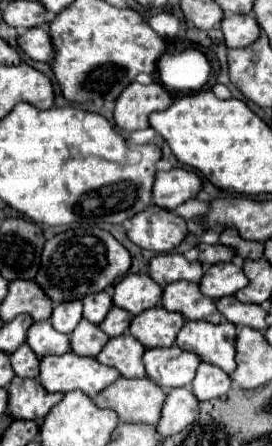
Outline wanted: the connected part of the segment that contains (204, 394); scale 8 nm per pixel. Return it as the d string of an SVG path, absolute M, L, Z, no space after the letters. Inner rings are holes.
M201 363L197 367L195 379L191 383L191 391L199 401L221 397L231 387L231 377L225 371L219 371L219 367L211 367L209 363Z

